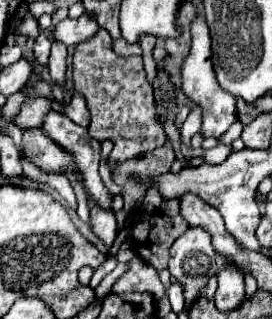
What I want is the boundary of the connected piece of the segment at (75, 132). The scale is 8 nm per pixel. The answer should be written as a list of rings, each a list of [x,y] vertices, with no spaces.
[[[48,111],[48,115],[44,117],[44,123],[40,127],[44,131],[44,135],[52,137],[52,141],[56,145],[60,145],[64,151],[72,153],[74,155],[74,163],[78,165],[78,171],[82,173],[82,179],[84,179],[84,187],[88,191],[88,197],[104,211],[112,211],[112,201],[114,201],[114,195],[104,187],[100,175],[98,175],[98,159],[100,159],[100,143],[94,141],[90,135],[88,135],[88,129],[84,127],[78,127],[74,121],[70,121],[66,115],[62,113],[56,113],[56,111]]]

